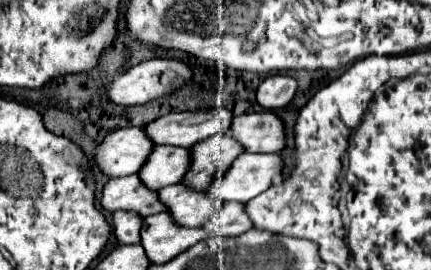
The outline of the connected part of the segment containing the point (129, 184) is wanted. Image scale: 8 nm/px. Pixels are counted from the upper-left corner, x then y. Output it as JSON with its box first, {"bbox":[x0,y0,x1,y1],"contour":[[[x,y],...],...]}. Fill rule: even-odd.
{"bbox":[101,174,165,218],"contour":[[[137,174],[123,176],[123,178],[111,178],[103,188],[101,208],[107,212],[127,210],[127,212],[139,214],[141,218],[147,218],[151,214],[165,210],[157,198],[157,192],[143,186]]]}

